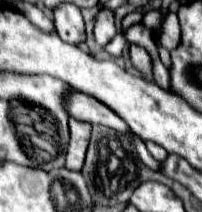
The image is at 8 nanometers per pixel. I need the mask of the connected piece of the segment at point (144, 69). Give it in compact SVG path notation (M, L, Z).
M131 44L129 54L131 54L131 62L133 62L133 66L135 66L143 76L145 76L145 80L153 80L153 72L151 72L151 58L149 58L149 54L147 54L143 48L133 46L133 44Z

